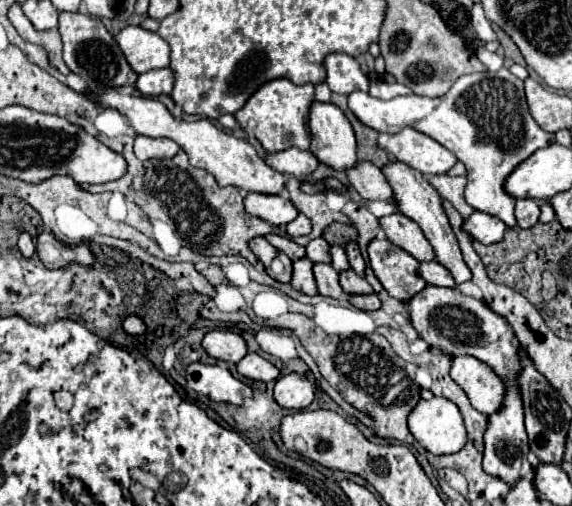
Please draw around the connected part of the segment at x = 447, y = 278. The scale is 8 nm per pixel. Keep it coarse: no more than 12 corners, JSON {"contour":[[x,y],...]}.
{"contour":[[423,261],[421,277],[429,285],[457,287],[439,261]]}

